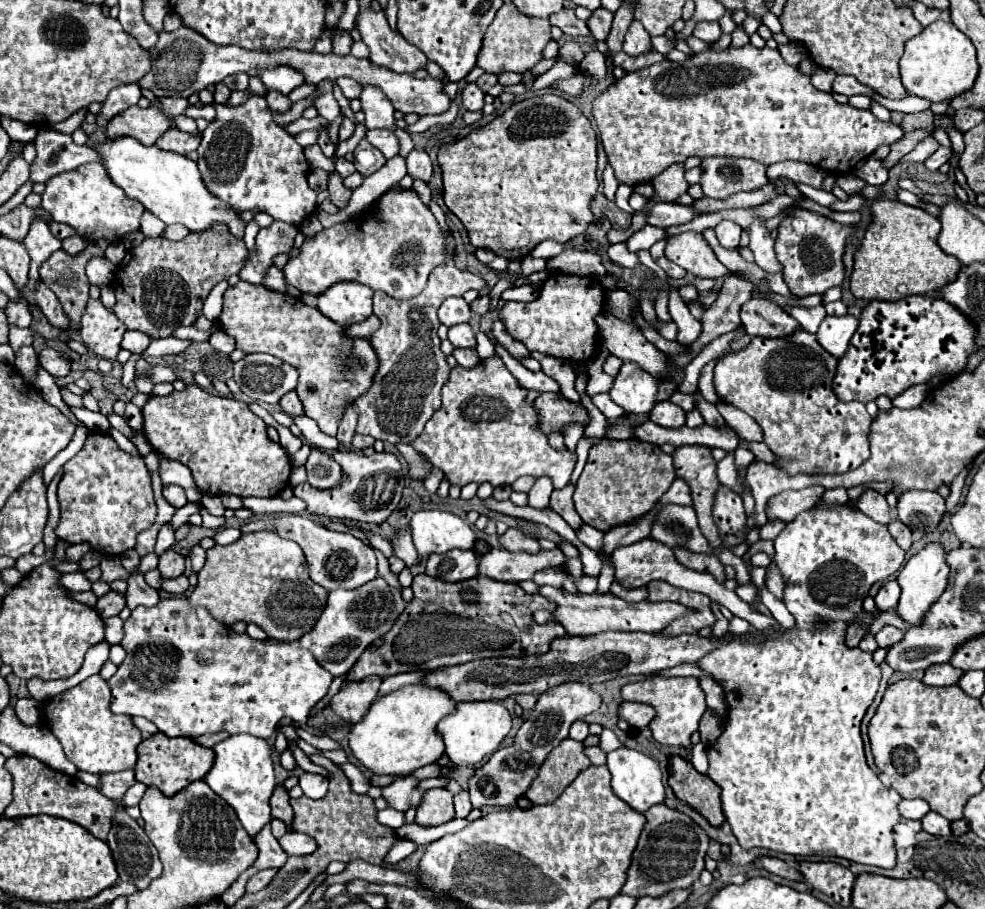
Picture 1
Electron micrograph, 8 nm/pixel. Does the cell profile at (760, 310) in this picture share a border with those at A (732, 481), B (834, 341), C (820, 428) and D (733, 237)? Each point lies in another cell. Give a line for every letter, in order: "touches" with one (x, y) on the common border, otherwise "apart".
A: apart
B: apart
C: touches (776, 338)
D: apart

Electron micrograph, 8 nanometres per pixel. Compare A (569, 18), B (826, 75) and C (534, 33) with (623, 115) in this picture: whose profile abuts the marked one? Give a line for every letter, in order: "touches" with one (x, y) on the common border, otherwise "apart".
A: apart
B: touches (817, 88)
C: apart

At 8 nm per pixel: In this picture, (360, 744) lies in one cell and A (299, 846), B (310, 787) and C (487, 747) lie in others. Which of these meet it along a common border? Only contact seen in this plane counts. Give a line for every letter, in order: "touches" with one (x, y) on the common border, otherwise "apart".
A: apart
B: apart
C: touches (437, 731)

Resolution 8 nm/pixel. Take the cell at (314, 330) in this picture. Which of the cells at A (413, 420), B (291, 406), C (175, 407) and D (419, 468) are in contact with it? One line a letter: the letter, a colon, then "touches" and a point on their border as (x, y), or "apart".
A: touches (376, 370)
B: touches (300, 401)
C: apart
D: apart

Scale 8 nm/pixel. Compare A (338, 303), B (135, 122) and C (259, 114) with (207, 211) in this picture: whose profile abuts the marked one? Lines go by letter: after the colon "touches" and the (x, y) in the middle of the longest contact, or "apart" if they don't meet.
A: apart
B: touches (133, 138)
C: touches (212, 192)

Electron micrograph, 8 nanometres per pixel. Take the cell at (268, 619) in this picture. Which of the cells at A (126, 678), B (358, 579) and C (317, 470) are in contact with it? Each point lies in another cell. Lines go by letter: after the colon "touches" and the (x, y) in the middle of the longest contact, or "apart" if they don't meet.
A: touches (206, 613)
B: touches (302, 557)
C: apart

